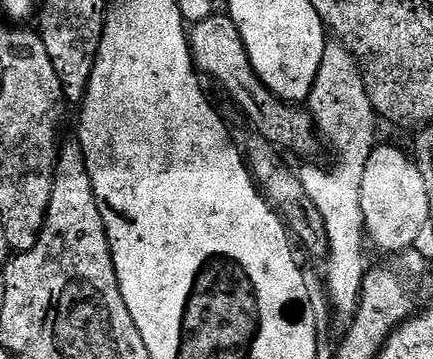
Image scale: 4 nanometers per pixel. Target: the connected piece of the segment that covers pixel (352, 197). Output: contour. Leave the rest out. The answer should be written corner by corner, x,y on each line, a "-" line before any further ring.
338,44
325,46
324,59
321,60
320,70
317,72
316,82
309,97
309,113
315,120
316,131
326,141
327,138
331,141
331,146
339,157
339,163
332,170
322,170
319,166
298,167
297,173
301,184
305,184
305,192
309,192
309,200
313,200
313,204
317,204
317,212
325,216
325,228
329,232
331,249
327,290
331,293
331,302
335,305
340,320
343,324
347,324
358,310
365,273
365,265
363,266
365,227
359,193
365,164
377,145
375,139
377,115
367,95
359,64
344,46

